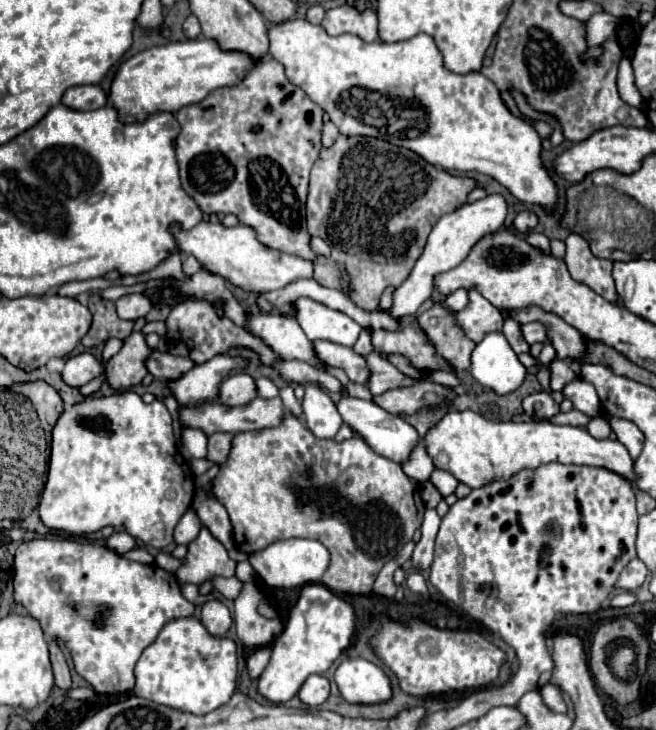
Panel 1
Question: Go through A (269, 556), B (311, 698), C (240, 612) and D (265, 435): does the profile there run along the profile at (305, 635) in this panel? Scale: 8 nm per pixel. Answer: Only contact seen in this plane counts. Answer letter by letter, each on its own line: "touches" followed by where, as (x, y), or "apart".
A: touches (310, 583)
B: touches (307, 678)
C: touches (279, 633)
D: touches (331, 589)

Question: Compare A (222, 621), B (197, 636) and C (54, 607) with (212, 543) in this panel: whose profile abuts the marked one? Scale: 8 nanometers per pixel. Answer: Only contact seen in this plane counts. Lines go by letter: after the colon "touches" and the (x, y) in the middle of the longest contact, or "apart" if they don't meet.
A: apart
B: apart
C: touches (177, 579)

